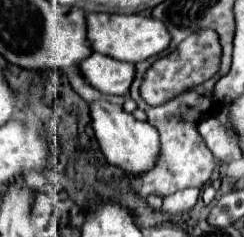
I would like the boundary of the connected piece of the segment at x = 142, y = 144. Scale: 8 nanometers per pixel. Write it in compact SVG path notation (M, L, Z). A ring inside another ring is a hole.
M96 101L94 105L90 105L90 113L96 139L110 165L120 167L130 175L142 175L156 167L160 157L160 137L158 131L148 121L136 121L120 105L112 105L108 101Z

